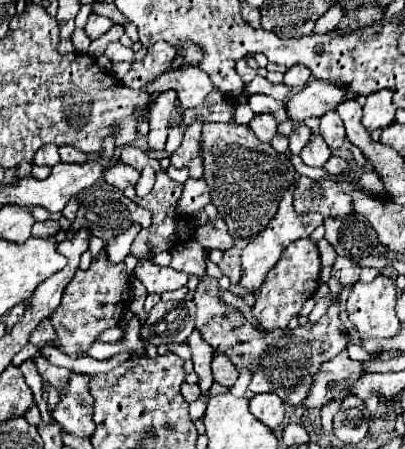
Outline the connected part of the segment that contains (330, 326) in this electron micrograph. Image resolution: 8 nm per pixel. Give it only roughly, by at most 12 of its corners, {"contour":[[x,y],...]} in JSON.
{"contour":[[208,273],[196,327],[252,373],[248,389],[300,405],[338,355],[336,299],[314,325],[258,331]]}

